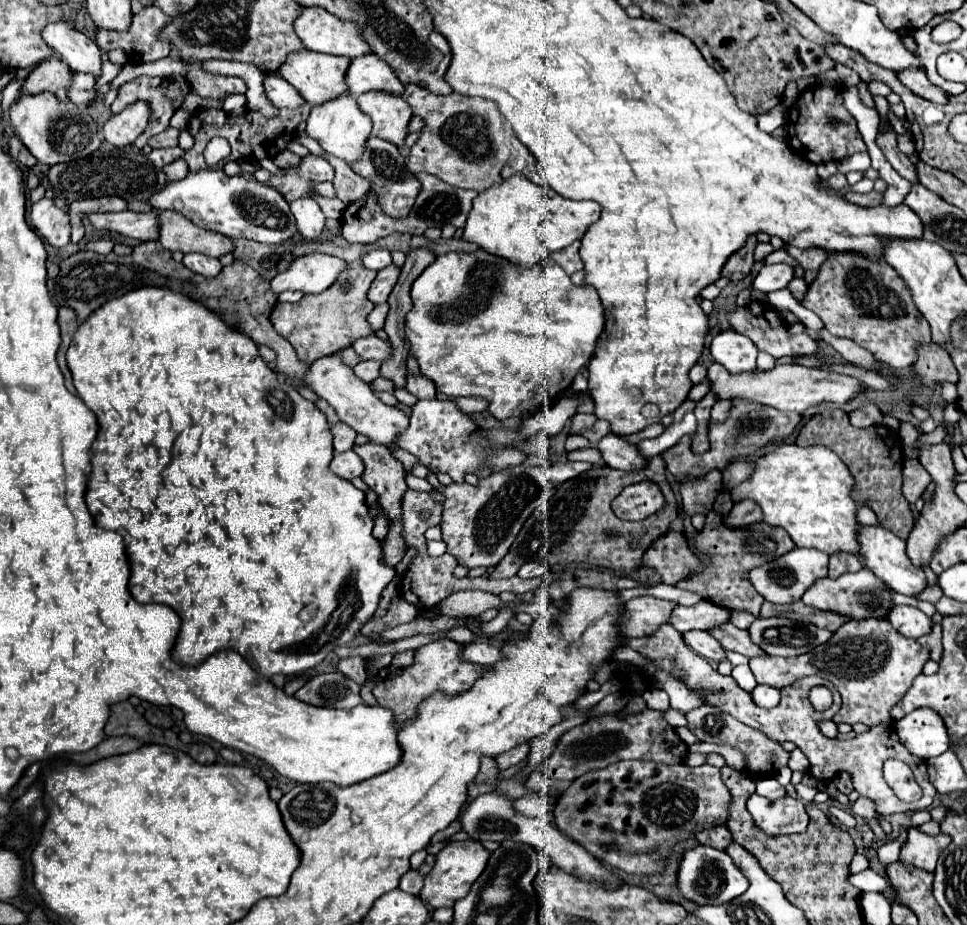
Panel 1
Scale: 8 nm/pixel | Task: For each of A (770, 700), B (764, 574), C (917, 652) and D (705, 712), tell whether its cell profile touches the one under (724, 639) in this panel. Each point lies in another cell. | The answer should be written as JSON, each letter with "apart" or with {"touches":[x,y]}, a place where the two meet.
{"A":"apart","B":"apart","C":{"touches":[756,655]},"D":"apart"}

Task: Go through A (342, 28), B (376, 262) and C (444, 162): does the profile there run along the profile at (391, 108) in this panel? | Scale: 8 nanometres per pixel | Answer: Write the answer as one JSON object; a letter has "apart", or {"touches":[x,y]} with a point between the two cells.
{"A":"apart","B":"apart","C":{"touches":[407,104]}}

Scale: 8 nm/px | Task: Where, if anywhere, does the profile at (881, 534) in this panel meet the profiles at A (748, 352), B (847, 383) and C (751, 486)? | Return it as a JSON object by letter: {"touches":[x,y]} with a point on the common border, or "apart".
{"A":"apart","B":"apart","C":{"touches":[857,539]}}

